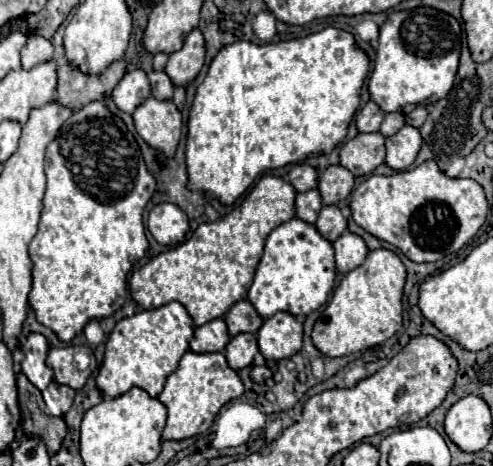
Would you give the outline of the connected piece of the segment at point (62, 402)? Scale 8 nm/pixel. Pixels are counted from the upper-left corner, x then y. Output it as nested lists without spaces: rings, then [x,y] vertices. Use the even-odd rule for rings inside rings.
[[[52,381],[52,385],[44,391],[44,401],[52,415],[66,415],[74,403],[74,395],[76,393],[66,385],[56,385],[56,381]]]

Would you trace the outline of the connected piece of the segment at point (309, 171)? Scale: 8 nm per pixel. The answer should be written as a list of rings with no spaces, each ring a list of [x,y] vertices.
[[[298,163],[298,165],[294,165],[290,169],[288,181],[292,183],[292,187],[298,193],[304,193],[304,191],[310,191],[310,189],[316,189],[316,185],[318,185],[318,171],[312,165]]]

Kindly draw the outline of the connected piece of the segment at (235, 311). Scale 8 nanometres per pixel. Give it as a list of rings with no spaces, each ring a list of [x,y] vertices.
[[[242,299],[226,313],[224,321],[228,325],[230,335],[238,335],[238,333],[256,333],[264,319],[258,315],[258,311],[248,299]]]

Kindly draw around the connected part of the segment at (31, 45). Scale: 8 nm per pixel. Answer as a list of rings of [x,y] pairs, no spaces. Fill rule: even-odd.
[[[30,35],[28,43],[22,49],[22,69],[32,69],[40,63],[46,63],[54,57],[54,47],[48,39],[40,35]]]

